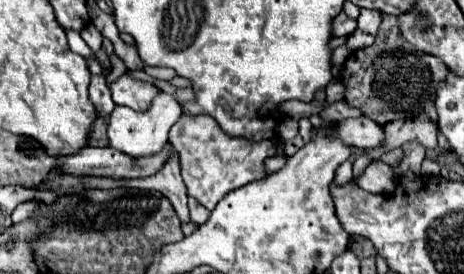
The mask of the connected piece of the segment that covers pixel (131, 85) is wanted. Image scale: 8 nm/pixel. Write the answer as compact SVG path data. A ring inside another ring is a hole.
M121 75L115 79L111 85L111 97L115 99L117 105L125 105L137 111L145 111L151 105L151 99L159 93L159 89L153 83L147 83L143 79L131 77L131 75Z

